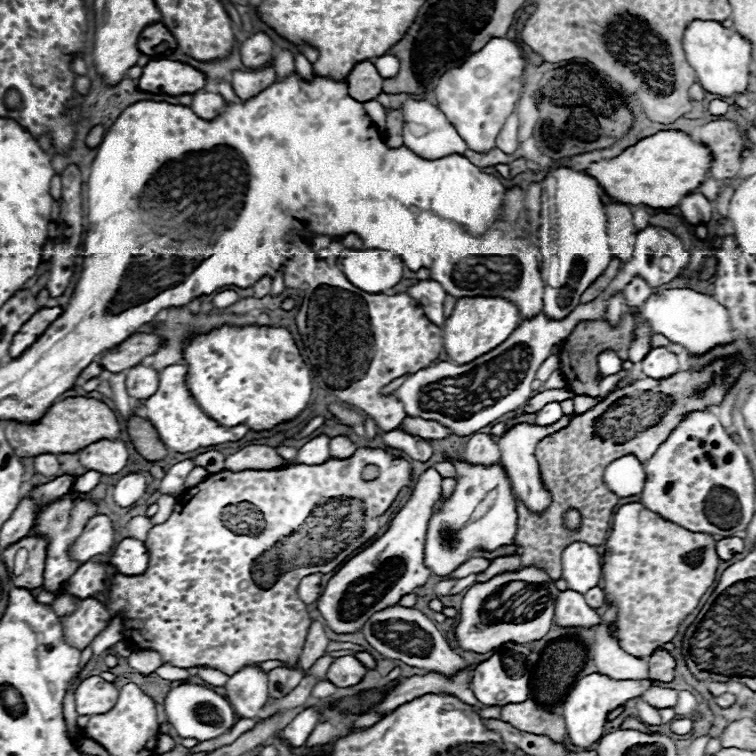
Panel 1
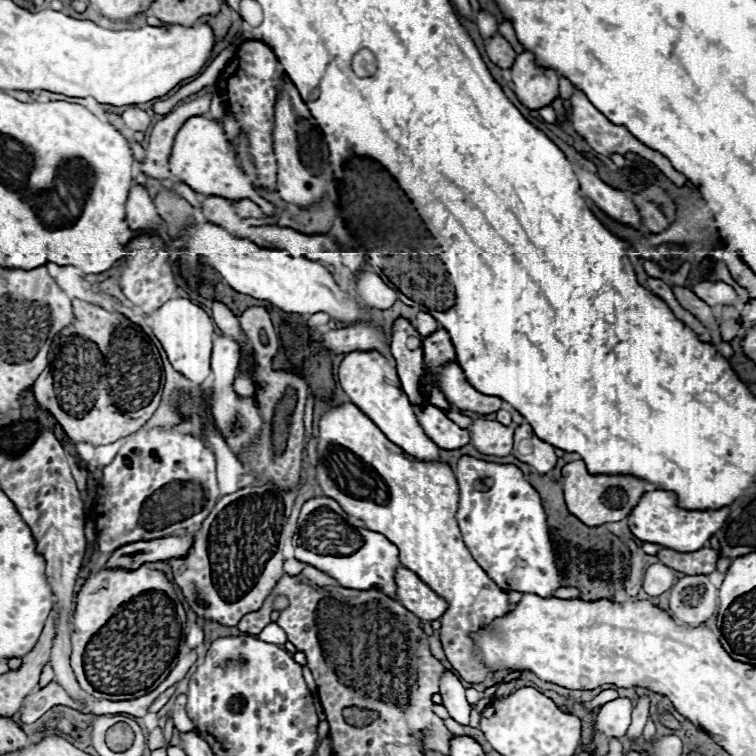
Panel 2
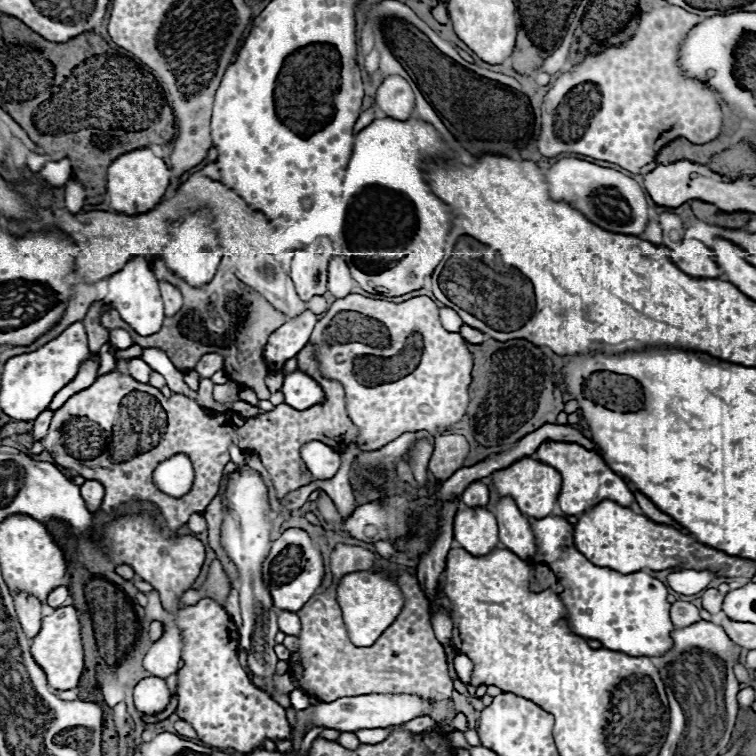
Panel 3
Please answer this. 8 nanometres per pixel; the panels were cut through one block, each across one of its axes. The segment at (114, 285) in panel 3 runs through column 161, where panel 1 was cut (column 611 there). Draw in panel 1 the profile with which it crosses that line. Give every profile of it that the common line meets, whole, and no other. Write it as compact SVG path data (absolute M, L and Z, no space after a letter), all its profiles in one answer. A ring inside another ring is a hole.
M674 288L674 290L654 292L636 310L628 306L628 302L624 298L624 290L622 290L608 300L606 316L602 320L616 326L618 322L624 320L626 314L630 314L634 318L634 322L646 322L652 328L652 332L658 332L658 334L666 336L670 342L682 344L692 354L702 354L716 344L726 344L726 342L732 342L736 338L734 330L730 326L728 310L722 304L718 304L712 296L700 294L700 292L694 292L694 290L688 290L688 288Z

